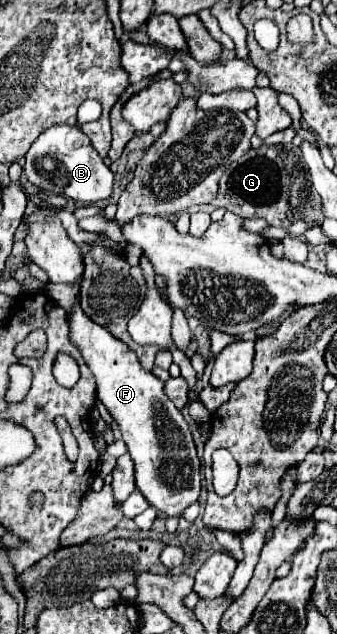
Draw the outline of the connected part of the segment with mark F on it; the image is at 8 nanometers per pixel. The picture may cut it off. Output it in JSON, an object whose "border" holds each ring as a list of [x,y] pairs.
{"border":[[[80,301],[74,303],[68,313],[68,327],[70,341],[78,347],[88,369],[96,377],[98,399],[118,423],[122,439],[128,445],[128,453],[136,465],[136,487],[158,511],[168,517],[180,515],[200,497],[202,465],[196,455],[192,431],[176,405],[168,399],[164,381],[152,371],[146,371],[124,341],[116,339],[106,327],[94,323],[80,307]]]}

